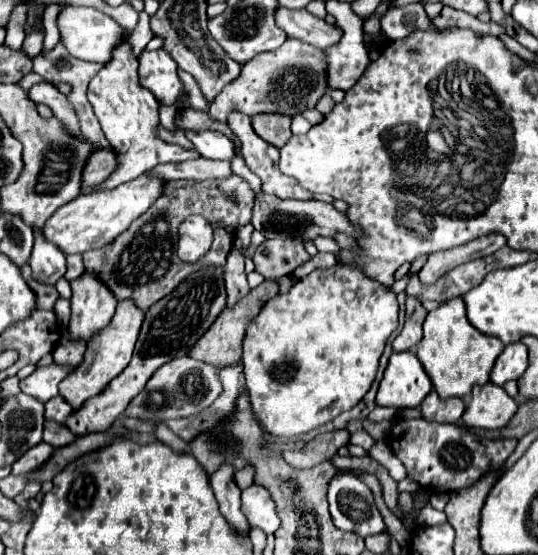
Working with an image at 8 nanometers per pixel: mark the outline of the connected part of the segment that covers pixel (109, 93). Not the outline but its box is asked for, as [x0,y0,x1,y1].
[88,34,200,188]

